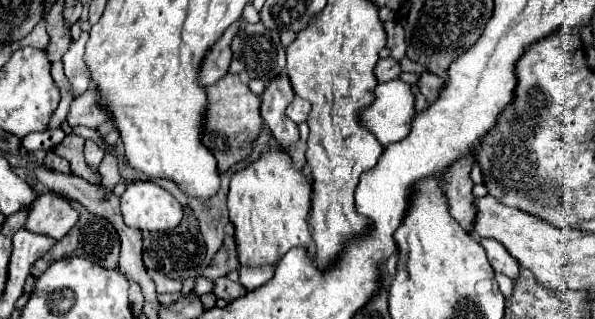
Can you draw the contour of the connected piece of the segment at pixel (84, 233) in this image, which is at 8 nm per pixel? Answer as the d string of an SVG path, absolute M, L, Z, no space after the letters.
M72 201L72 205L80 211L78 223L76 223L76 225L70 229L70 233L68 233L64 239L60 239L38 263L34 263L34 267L32 267L32 271L30 271L30 279L32 279L32 277L40 277L54 261L58 261L58 259L62 259L62 257L72 257L72 255L86 257L88 261L94 261L96 265L102 265L102 267L106 267L106 269L118 267L120 241L118 241L118 235L116 235L114 227L112 227L106 219L94 217L92 213L88 213L88 211L86 211L82 205L78 205L76 201Z

